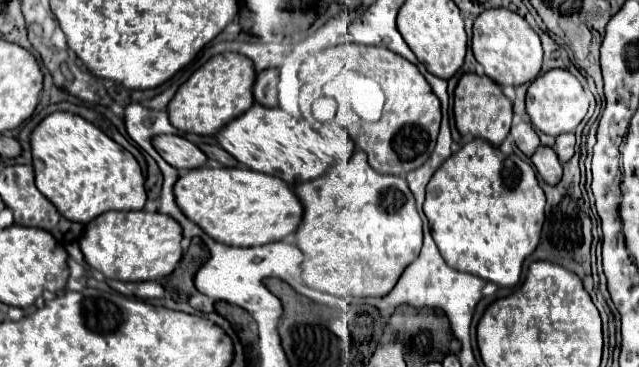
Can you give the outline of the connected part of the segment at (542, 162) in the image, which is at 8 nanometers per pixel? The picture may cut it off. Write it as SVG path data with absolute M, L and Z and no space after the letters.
M540 145L530 159L532 159L536 171L540 173L540 177L542 177L548 185L556 185L556 183L560 181L560 177L562 177L562 165L560 165L558 155L554 153L552 147Z

